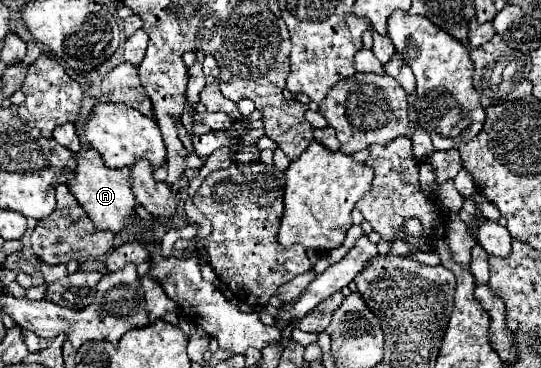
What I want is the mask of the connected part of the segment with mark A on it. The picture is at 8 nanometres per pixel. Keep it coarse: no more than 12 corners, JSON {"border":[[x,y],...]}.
{"border":[[76,154],[68,182],[98,230],[122,232],[136,200],[130,168]]}

